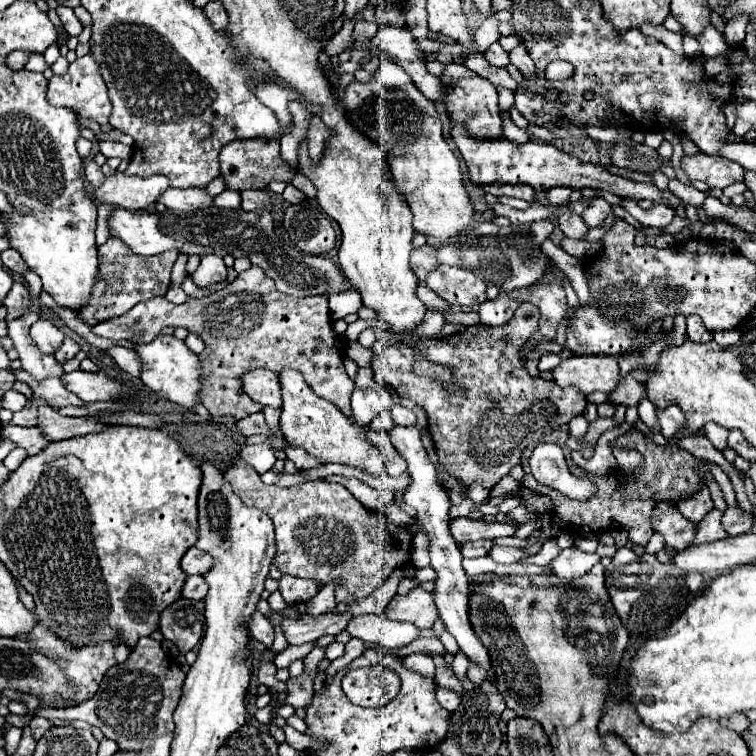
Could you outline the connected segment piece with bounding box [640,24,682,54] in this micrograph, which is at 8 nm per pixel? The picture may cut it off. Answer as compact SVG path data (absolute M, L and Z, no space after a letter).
M644 24L644 26L640 28L640 32L642 32L644 36L656 38L658 42L666 44L670 50L682 54L682 34L676 34L676 32L666 30L664 26L652 26L652 24Z

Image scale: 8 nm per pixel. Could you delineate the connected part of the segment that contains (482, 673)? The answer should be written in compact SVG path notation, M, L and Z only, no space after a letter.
M470 662L470 666L468 666L468 678L470 678L474 684L480 684L486 676L488 676L488 672L486 672L482 666L478 666L476 662Z

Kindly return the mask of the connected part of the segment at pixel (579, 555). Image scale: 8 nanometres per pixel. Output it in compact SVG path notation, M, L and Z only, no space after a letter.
M576 546L562 550L552 562L550 562L550 570L562 578L562 580L574 580L578 576L584 576L594 564L600 562L598 554L588 554L578 550Z

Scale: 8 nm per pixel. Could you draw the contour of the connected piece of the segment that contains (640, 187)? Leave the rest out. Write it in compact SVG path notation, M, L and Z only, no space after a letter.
M454 126L452 128L452 138L462 154L462 158L466 160L466 166L470 170L470 180L476 184L490 184L490 182L508 182L508 184L530 184L532 188L540 190L548 190L552 186L570 186L574 190L582 190L582 188L594 188L594 190L604 190L610 194L616 194L620 198L628 198L628 200L652 200L656 204L666 204L670 208L678 208L682 206L682 200L678 196L674 196L670 190L660 190L654 184L644 184L644 182L634 182L630 178L622 178L622 176L614 176L610 174L606 168L592 164L592 162L582 162L578 156L564 152L562 148L556 148L552 144L540 144L540 142L526 142L522 146L516 146L508 140L472 140L466 130L462 126Z

